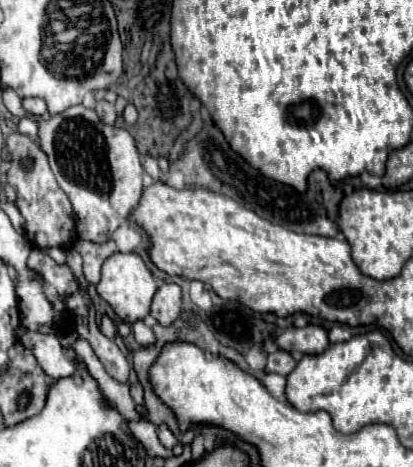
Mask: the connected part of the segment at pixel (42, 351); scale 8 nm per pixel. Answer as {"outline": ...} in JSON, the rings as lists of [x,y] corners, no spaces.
{"outline":[[[26,331],[20,335],[20,343],[30,349],[38,361],[38,365],[52,377],[62,379],[74,373],[76,365],[64,353],[60,341],[54,335],[44,335],[38,331]]]}

